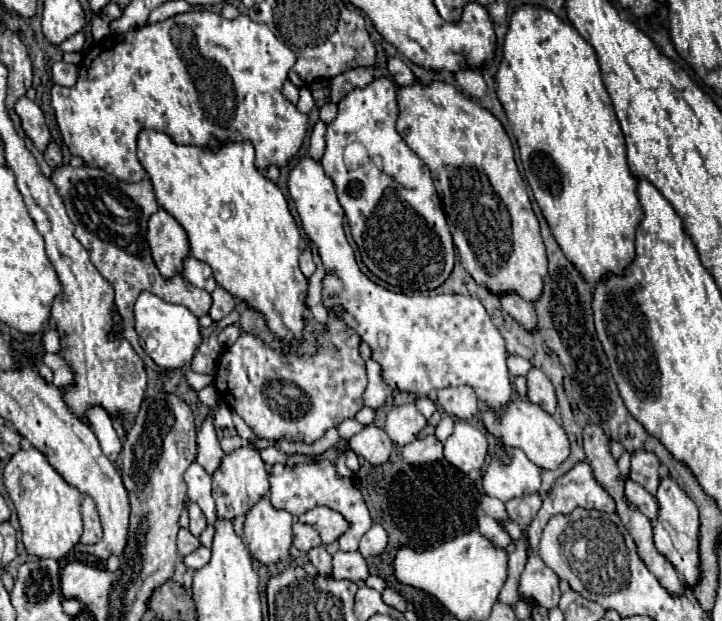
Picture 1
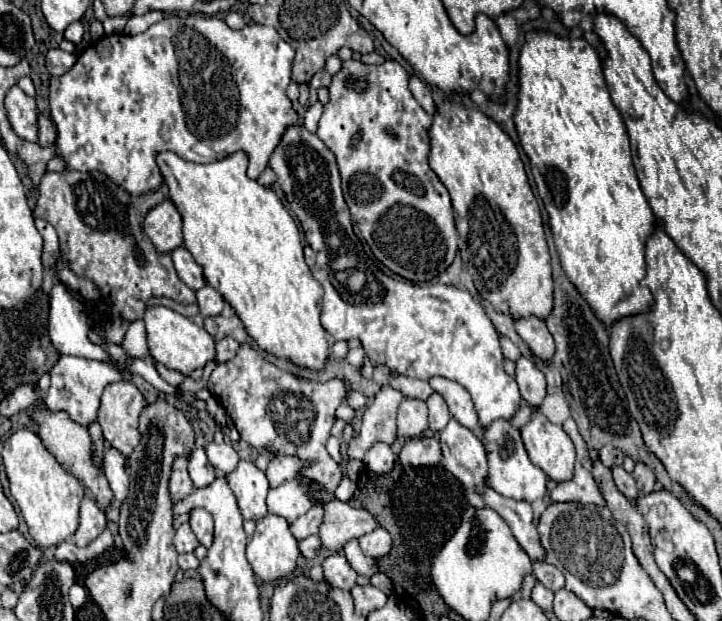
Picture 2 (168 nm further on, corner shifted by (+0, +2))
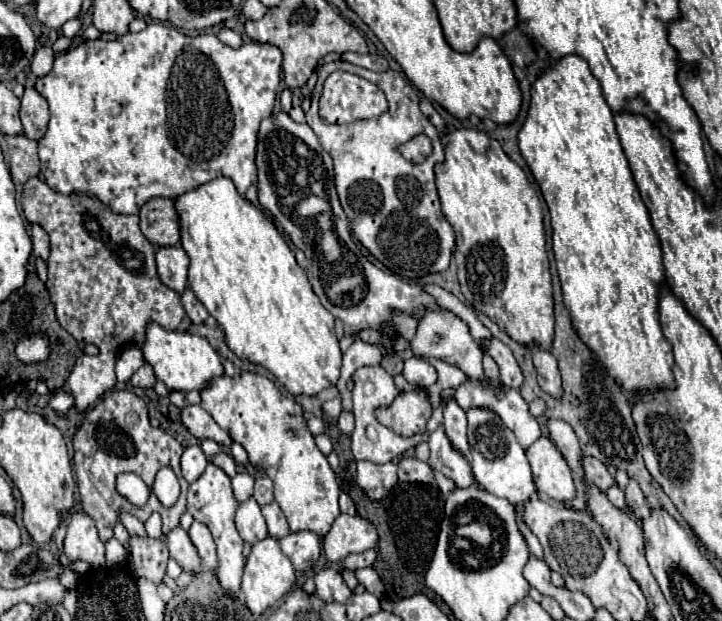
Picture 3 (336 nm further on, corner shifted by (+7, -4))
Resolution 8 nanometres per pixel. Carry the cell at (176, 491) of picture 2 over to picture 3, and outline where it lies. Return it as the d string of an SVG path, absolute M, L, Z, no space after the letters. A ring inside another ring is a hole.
M112 390L106 394L96 406L88 408L84 418L76 424L76 432L72 438L74 446L74 472L78 478L78 490L82 496L82 508L86 514L96 522L98 536L102 542L108 542L114 534L112 528L118 522L118 508L134 514L138 520L146 520L152 512L162 514L164 522L164 534L168 534L172 528L178 526L180 516L186 512L186 492L188 482L180 474L180 456L184 452L182 444L174 440L168 432L152 428L148 422L148 410L140 396L128 390ZM164 466L170 466L180 482L180 496L174 506L162 506L162 502L152 494L146 506L134 508L128 500L124 500L116 492L116 476L122 472L134 472L138 474L148 486L152 486L156 472Z

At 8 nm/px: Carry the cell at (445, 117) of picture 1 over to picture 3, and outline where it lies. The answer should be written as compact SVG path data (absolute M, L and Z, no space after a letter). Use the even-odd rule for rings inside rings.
M460 128L442 134L446 150L446 162L436 166L436 186L442 200L442 212L456 232L456 266L460 288L474 310L484 312L494 320L502 332L520 344L538 344L544 350L552 350L554 340L554 300L550 262L546 256L546 234L542 204L536 190L530 186L524 170L512 162L500 144L488 138L484 132Z

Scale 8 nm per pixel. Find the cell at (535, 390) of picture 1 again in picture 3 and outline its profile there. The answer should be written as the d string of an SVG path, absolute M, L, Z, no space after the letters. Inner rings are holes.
M492 336L486 338L486 340L482 340L480 348L482 348L482 352L490 354L494 358L494 362L498 364L498 368L500 368L500 382L504 386L514 388L514 390L522 386L524 376L522 376L520 366L514 360L510 348L506 348L498 338L492 338ZM484 342L486 342L486 346L484 346Z

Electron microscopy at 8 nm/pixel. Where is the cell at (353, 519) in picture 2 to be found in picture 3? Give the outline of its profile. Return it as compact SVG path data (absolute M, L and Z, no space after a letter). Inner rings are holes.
M340 514L324 536L324 554L330 562L342 562L348 554L376 548L378 532L372 522L360 516Z

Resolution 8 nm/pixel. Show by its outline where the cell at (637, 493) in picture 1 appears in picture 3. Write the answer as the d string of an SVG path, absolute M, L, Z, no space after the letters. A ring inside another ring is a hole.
M582 456L582 470L584 470L584 478L590 480L600 490L606 490L612 484L616 484L616 480L608 474L606 466L600 460L592 458L592 456Z

